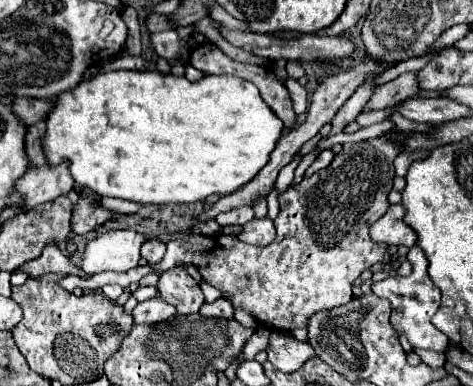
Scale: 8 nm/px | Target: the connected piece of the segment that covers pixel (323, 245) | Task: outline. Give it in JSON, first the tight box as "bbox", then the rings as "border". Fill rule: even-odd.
{"bbox":[62,133,402,331],"border":[[[390,133],[382,137],[382,149],[370,147],[370,145],[344,145],[346,149],[334,155],[334,161],[310,175],[304,177],[300,185],[290,187],[286,193],[280,195],[280,213],[276,217],[276,239],[266,247],[250,247],[236,237],[230,235],[198,235],[188,239],[178,239],[168,243],[168,251],[162,259],[162,263],[154,267],[134,267],[126,273],[100,273],[92,277],[78,277],[78,275],[66,275],[62,279],[62,285],[72,291],[80,287],[82,291],[96,291],[104,287],[106,283],[118,283],[120,287],[128,287],[130,283],[138,283],[146,273],[152,269],[166,271],[176,265],[194,265],[204,281],[224,291],[226,299],[230,299],[240,309],[254,315],[256,321],[270,329],[290,331],[298,327],[306,327],[306,317],[314,315],[314,311],[334,309],[338,305],[344,305],[352,297],[352,283],[360,277],[364,269],[370,269],[374,263],[390,263],[388,245],[376,243],[370,239],[370,227],[374,221],[378,221],[390,207],[388,193],[392,191],[392,179],[394,179],[394,165],[392,161],[396,155],[402,153],[402,137],[398,133]]]}

